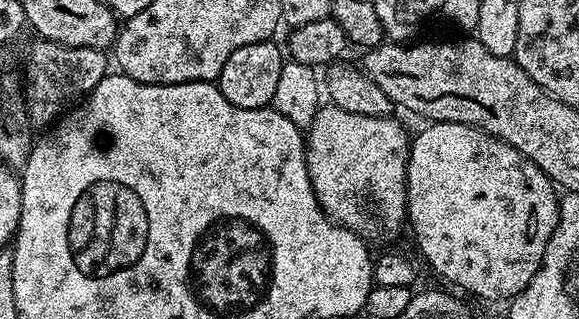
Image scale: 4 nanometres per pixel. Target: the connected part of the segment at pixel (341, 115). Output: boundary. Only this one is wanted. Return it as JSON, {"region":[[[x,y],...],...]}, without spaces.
{"region":[[[321,106],[316,112],[316,117],[309,127],[306,129],[306,147],[304,150],[304,158],[308,167],[308,174],[314,194],[318,198],[320,208],[324,211],[324,215],[329,220],[341,226],[356,226],[360,220],[360,200],[356,196],[368,196],[368,200],[372,203],[372,212],[376,215],[376,220],[388,232],[396,232],[406,220],[406,209],[408,207],[408,149],[410,147],[409,133],[404,133],[402,125],[392,116],[366,116],[364,114],[350,114],[346,110],[335,106]]]}

